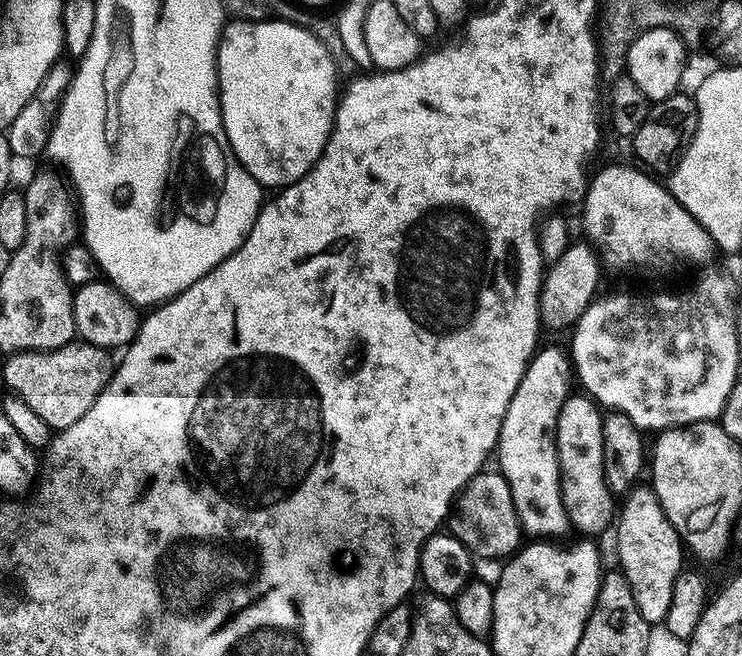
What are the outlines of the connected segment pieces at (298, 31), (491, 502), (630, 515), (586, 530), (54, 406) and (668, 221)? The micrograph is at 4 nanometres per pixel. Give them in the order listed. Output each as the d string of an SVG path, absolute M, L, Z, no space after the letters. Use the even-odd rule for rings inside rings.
M236 18L231 22L225 23L220 34L220 42L216 45L216 79L220 93L220 113L224 119L224 129L240 165L261 186L268 190L283 190L290 184L298 183L316 165L318 158L323 154L324 147L328 141L328 135L332 132L332 120L336 116L336 105L338 103L336 80L338 81L338 73L336 62L326 50L326 46L322 46L322 42L318 42L318 38L314 38L314 34L310 34L302 26L291 24L285 20L258 21Z
M481 470L455 501L454 511L450 516L450 532L458 538L458 542L467 546L473 557L503 561L520 551L526 533L520 525L518 510L514 506L510 482L506 482L506 478L498 470L488 471Z
M638 486L627 495L628 500L621 516L614 524L617 536L615 559L620 562L619 569L630 582L634 594L634 603L638 605L638 614L646 618L650 626L664 624L670 610L670 598L674 595L674 582L685 567L686 548L676 527L666 518L651 487Z
M587 394L569 395L568 401L558 414L556 427L556 449L560 463L560 489L562 506L566 506L568 523L580 534L600 534L613 523L612 503L614 497L604 477L604 455L602 454L601 405Z
M73 342L52 352L18 352L7 357L4 384L53 430L69 428L94 406L110 379L109 353L103 348Z
M612 164L604 168L596 177L591 177L582 197L584 204L584 232L601 261L612 268L672 268L675 264L703 265L714 243L708 231L693 218L690 213L672 197L671 192L659 179L650 178L644 170L635 172L632 168L623 168Z

